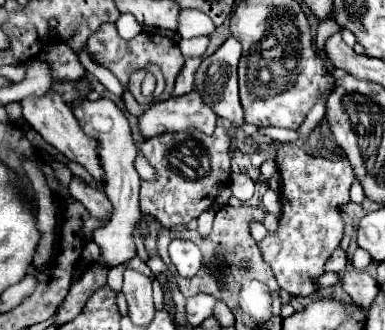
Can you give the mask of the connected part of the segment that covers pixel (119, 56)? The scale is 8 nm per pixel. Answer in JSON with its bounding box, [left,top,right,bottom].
[86,23,184,115]

